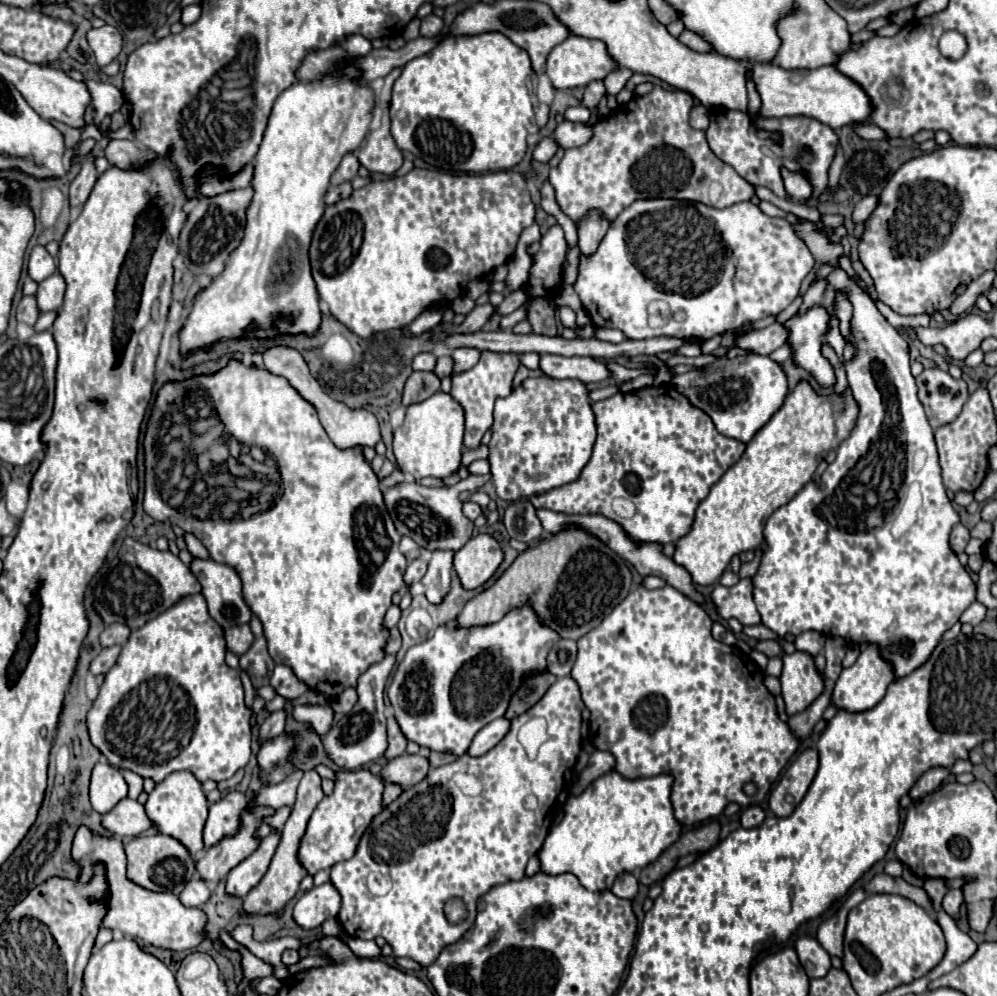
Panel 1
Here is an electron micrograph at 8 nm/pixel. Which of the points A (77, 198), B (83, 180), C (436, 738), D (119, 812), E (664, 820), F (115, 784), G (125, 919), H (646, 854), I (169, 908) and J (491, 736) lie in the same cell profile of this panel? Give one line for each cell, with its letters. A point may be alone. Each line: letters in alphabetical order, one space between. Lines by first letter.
A B
C
D
E H
F
G I
J

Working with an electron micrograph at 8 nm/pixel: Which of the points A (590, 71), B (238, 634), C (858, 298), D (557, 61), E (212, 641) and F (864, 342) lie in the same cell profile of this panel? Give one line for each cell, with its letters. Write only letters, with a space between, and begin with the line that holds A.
A D
B
C F
E

